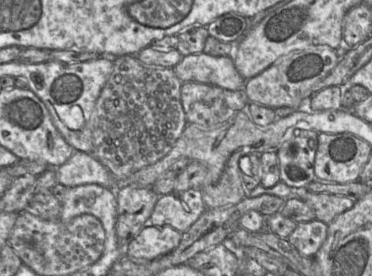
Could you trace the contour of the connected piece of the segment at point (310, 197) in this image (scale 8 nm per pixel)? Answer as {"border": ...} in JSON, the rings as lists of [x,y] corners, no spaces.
{"border":[[[294,189],[295,193],[291,196],[297,196],[301,201],[307,204],[315,214],[315,220],[318,220],[326,225],[330,224],[338,215],[350,210],[355,202],[349,198],[341,197],[332,194],[312,193],[305,189]]]}

